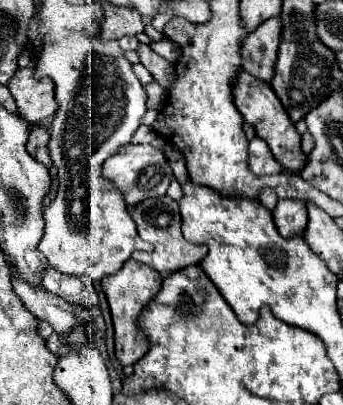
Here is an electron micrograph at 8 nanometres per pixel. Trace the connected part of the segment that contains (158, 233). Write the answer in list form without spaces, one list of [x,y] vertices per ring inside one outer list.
[[[161,196],[161,198],[149,198],[149,200],[143,200],[141,204],[133,206],[133,208],[127,208],[131,218],[135,220],[137,224],[137,230],[139,230],[139,236],[145,240],[145,242],[151,242],[155,246],[155,250],[151,252],[151,268],[155,268],[157,272],[161,274],[171,274],[179,268],[183,268],[185,264],[189,262],[199,262],[203,260],[203,256],[207,254],[207,248],[205,246],[197,246],[197,244],[191,244],[183,238],[181,234],[181,216],[179,216],[179,204],[169,198],[169,196]]]

